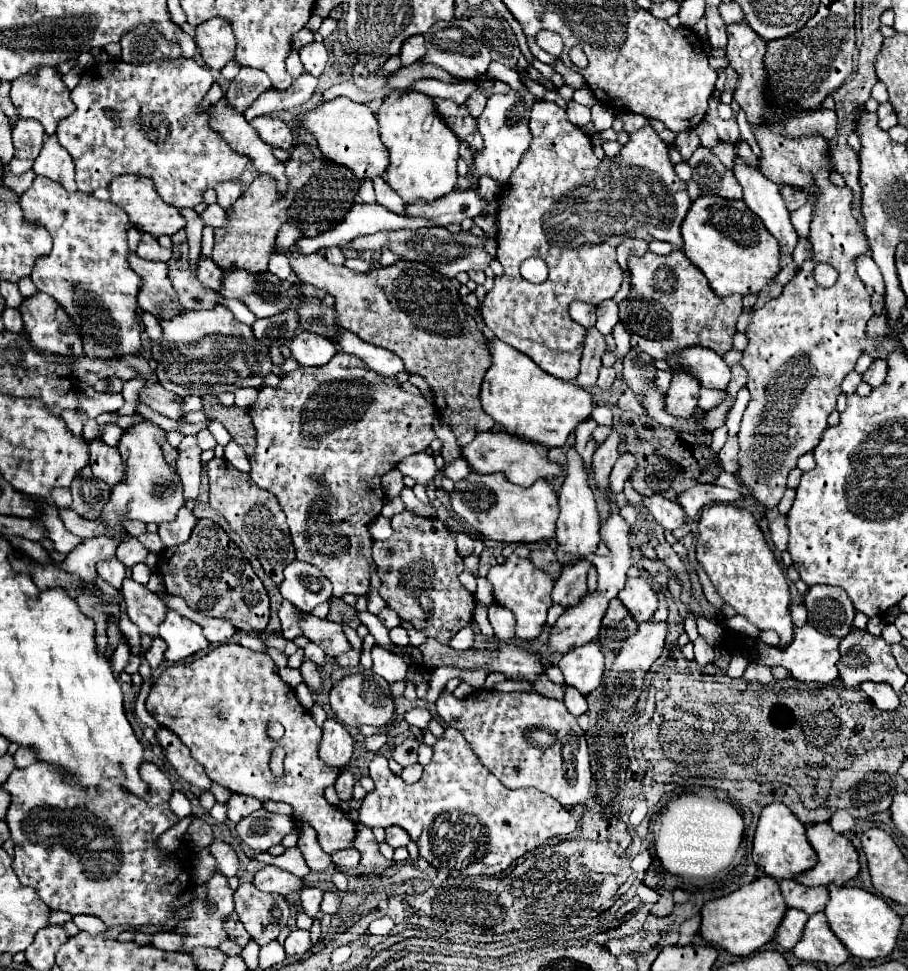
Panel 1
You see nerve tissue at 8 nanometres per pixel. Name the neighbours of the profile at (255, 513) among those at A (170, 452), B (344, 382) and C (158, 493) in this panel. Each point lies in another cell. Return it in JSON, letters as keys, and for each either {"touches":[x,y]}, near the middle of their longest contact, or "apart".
{"A":"apart","B":{"touches":[280,508]},"C":"apart"}

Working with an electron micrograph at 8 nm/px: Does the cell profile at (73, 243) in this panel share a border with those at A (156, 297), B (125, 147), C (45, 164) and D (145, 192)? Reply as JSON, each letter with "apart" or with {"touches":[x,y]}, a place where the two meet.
{"A":{"touches":[136,274]},"B":{"touches":[84,192]},"C":{"touches":[58,182]},"D":{"touches":[122,210]}}

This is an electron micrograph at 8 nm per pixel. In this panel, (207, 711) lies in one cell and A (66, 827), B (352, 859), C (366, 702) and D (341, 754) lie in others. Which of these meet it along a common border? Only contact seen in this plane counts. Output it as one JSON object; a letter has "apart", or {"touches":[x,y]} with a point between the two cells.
{"A":"apart","B":{"touches":[341,850]},"C":"apart","D":{"touches":[321,757]}}

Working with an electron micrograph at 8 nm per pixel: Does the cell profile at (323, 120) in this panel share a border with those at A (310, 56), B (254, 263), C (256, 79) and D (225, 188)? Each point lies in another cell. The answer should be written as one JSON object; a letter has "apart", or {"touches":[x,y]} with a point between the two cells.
{"A":"apart","B":{"touches":[344,167]},"C":"apart","D":"apart"}

